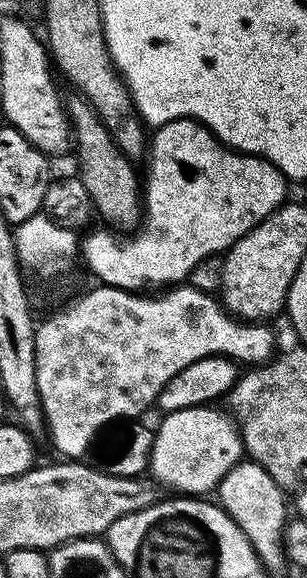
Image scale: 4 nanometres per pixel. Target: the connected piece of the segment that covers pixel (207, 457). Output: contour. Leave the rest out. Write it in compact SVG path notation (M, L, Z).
M214 405L194 406L178 410L172 414L163 414L163 423L155 430L155 443L151 449L149 474L160 487L168 486L183 496L207 496L218 487L219 482L244 457L243 437L239 434L238 425L226 413L215 410Z

